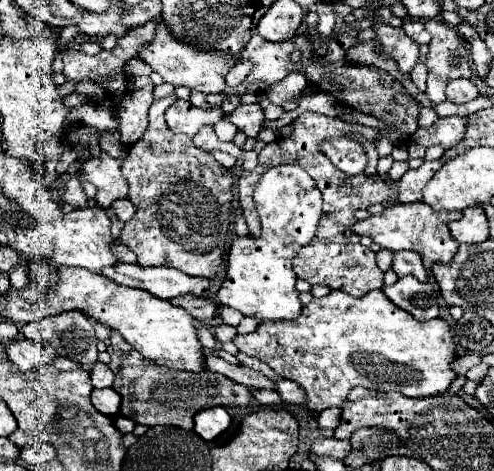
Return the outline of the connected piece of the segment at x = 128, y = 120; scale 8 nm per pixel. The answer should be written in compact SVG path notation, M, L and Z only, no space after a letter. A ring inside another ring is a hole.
M145 84L139 90L129 92L123 102L119 104L119 114L121 114L121 142L125 146L133 146L147 130L147 112L153 102L153 84Z

